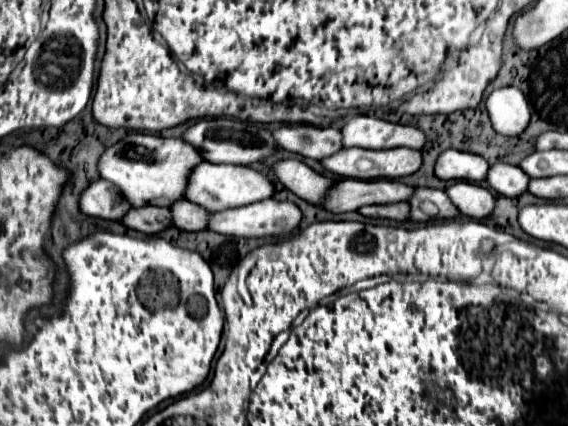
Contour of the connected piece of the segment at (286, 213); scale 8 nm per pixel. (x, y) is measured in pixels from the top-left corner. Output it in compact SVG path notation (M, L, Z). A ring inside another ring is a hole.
M273 198L253 202L239 208L229 208L223 212L209 212L207 230L225 234L225 236L237 236L237 238L263 238L263 236L281 236L291 232L301 220L301 210L291 202L277 202Z

